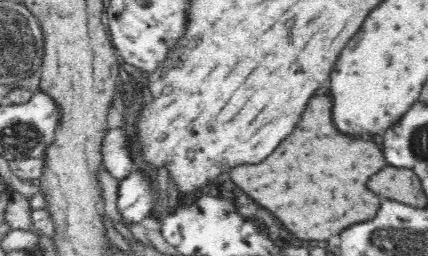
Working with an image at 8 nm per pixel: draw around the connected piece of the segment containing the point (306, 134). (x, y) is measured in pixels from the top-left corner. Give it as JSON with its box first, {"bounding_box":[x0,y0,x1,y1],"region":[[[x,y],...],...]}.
{"bounding_box":[231,96,387,240],"region":[[[313,96],[303,112],[295,132],[285,138],[279,148],[261,164],[237,166],[231,170],[231,180],[259,206],[269,210],[283,226],[299,240],[329,240],[351,224],[371,220],[379,208],[379,198],[367,190],[367,180],[387,166],[383,152],[369,140],[343,136],[331,120],[331,100],[327,96]]]}

